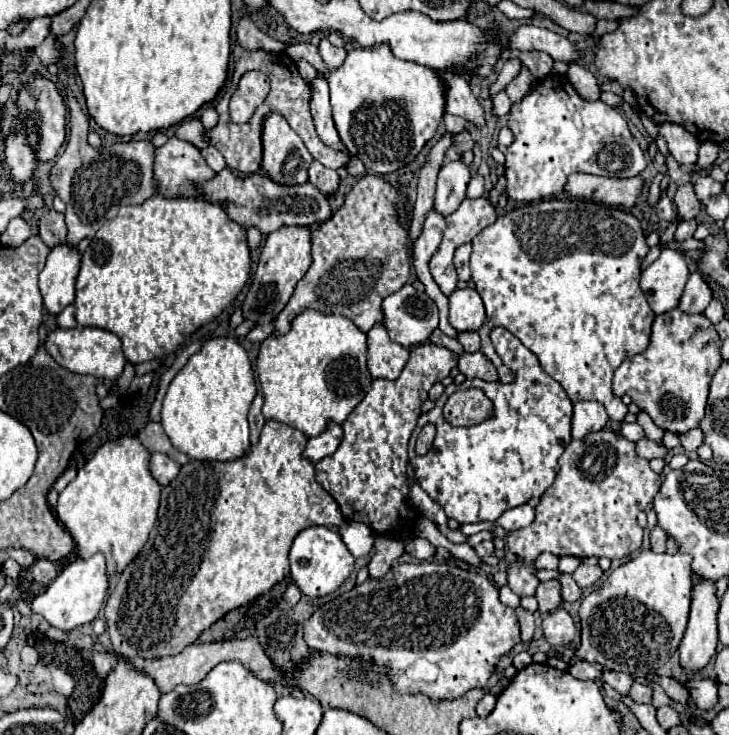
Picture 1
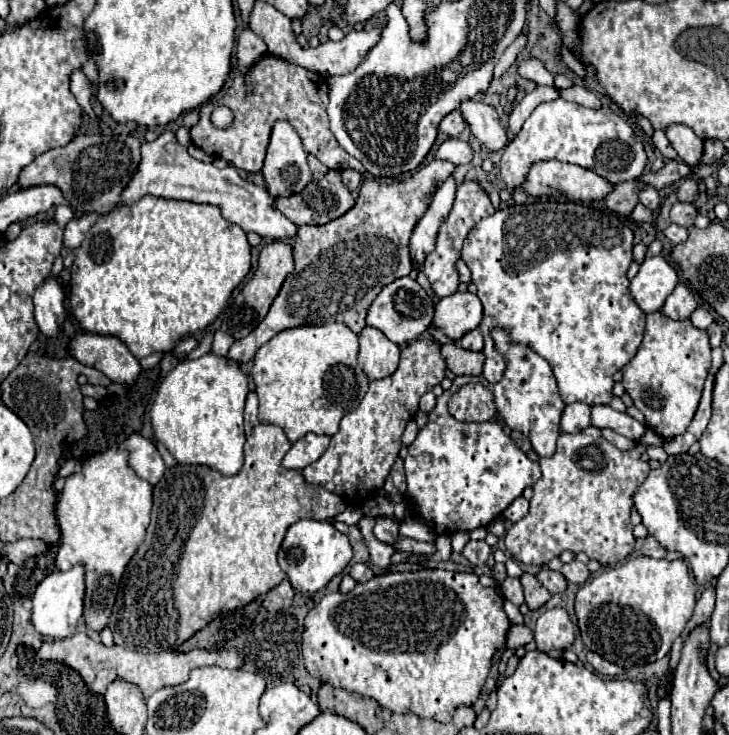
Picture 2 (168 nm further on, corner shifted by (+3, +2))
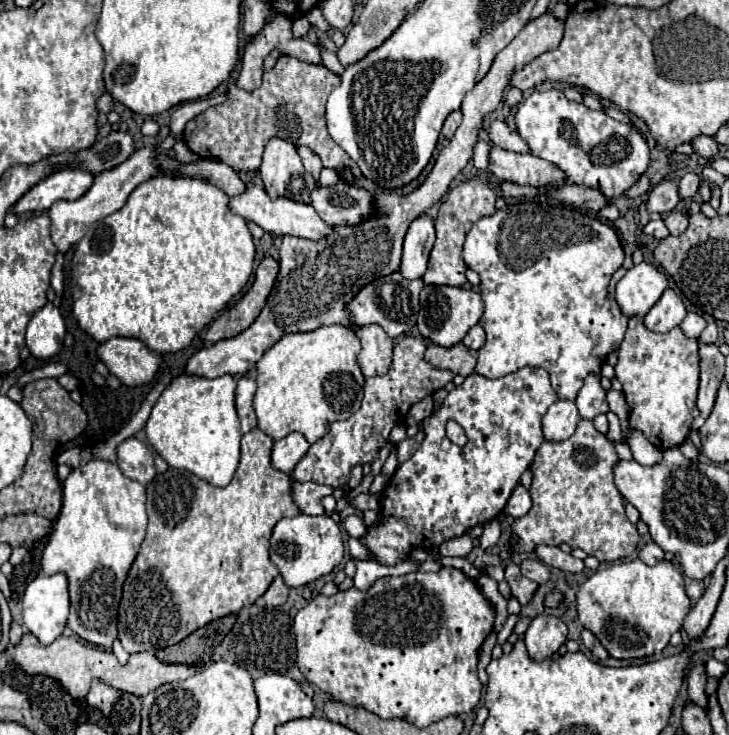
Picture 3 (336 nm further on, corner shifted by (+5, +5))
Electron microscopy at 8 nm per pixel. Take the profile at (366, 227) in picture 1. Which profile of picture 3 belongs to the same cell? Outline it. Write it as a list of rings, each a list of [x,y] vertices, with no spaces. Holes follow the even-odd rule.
[[[544,12],[536,20],[530,20],[522,28],[522,32],[504,50],[498,52],[488,74],[480,82],[476,82],[476,86],[464,96],[462,108],[460,108],[462,124],[458,126],[450,144],[440,150],[432,172],[428,174],[426,182],[418,190],[414,190],[408,196],[398,196],[394,192],[378,194],[374,200],[378,208],[378,216],[354,228],[336,226],[334,236],[328,236],[326,240],[312,242],[296,236],[282,236],[280,274],[268,296],[268,304],[264,306],[256,322],[242,334],[228,340],[220,340],[196,352],[184,368],[186,374],[200,376],[200,378],[218,378],[224,374],[230,374],[230,376],[246,374],[262,358],[262,354],[270,346],[274,346],[284,334],[310,332],[326,324],[350,326],[344,306],[356,296],[358,288],[366,286],[370,280],[378,276],[392,274],[400,268],[402,242],[410,222],[418,218],[424,210],[428,210],[434,202],[438,202],[446,192],[446,188],[450,186],[450,182],[454,180],[454,176],[468,164],[468,160],[472,158],[474,144],[478,140],[478,132],[482,128],[482,120],[484,116],[492,114],[502,102],[502,96],[504,96],[502,92],[508,86],[514,70],[524,68],[542,52],[554,50],[560,44],[562,34],[564,34],[564,22],[554,18],[552,12]]]

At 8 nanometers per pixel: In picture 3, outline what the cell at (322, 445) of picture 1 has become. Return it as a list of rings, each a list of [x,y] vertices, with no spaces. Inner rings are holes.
[[[298,432],[276,440],[272,446],[272,466],[276,470],[290,474],[294,470],[294,466],[298,464],[298,460],[306,454],[308,446],[310,444],[306,442],[306,438]]]

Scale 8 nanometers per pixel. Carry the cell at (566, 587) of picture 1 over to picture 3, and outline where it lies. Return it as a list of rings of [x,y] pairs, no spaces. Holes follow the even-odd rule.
[[[526,558],[526,560],[522,560],[518,566],[520,566],[520,572],[522,572],[526,578],[530,578],[530,580],[534,580],[534,582],[538,582],[538,584],[544,584],[544,582],[550,578],[548,566],[542,564],[540,560]]]

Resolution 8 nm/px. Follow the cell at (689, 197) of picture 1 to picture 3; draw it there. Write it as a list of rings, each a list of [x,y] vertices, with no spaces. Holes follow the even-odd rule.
[[[674,210],[674,212],[670,212],[670,214],[664,216],[664,224],[666,224],[666,228],[670,230],[672,236],[680,236],[688,228],[688,218],[684,216],[684,212],[676,212]]]

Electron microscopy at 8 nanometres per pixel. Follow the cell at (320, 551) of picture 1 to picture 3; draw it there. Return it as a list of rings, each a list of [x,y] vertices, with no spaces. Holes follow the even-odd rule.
[[[298,514],[294,518],[282,518],[270,538],[270,560],[280,570],[286,586],[298,588],[320,576],[330,574],[344,554],[344,542],[338,524],[330,516],[306,516]]]

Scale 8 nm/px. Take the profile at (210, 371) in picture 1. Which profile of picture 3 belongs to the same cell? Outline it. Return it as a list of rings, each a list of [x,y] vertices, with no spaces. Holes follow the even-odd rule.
[[[180,374],[162,392],[146,422],[148,444],[178,470],[188,470],[212,486],[226,486],[240,460],[240,424],[234,408],[236,380],[222,376],[216,380]]]

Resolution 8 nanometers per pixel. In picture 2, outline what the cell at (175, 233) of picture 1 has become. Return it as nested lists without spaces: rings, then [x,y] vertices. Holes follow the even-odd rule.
[[[146,195],[146,197],[142,197],[140,201],[136,201],[132,205],[124,205],[118,211],[112,211],[112,213],[100,217],[90,227],[84,243],[76,249],[76,259],[74,259],[74,265],[70,269],[72,271],[70,309],[72,309],[72,315],[76,317],[76,321],[78,321],[78,325],[84,331],[98,333],[98,335],[114,335],[114,337],[118,337],[118,339],[122,339],[126,343],[126,347],[130,349],[130,353],[136,359],[142,359],[142,357],[158,353],[158,351],[172,351],[182,339],[194,335],[196,331],[206,329],[220,315],[220,311],[224,309],[224,305],[230,299],[232,291],[250,273],[250,267],[252,267],[252,261],[250,261],[250,243],[246,241],[246,233],[238,225],[226,221],[222,217],[222,213],[220,213],[218,207],[214,207],[214,205],[198,205],[198,203],[190,203],[190,201],[160,199],[160,197]]]

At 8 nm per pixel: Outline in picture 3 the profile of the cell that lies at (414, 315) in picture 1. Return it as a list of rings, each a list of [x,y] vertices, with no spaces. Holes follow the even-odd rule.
[[[400,272],[376,278],[374,282],[366,284],[344,308],[350,312],[350,326],[364,326],[364,324],[380,324],[390,338],[402,336],[406,330],[414,328],[418,316],[418,294],[424,282],[406,280]]]

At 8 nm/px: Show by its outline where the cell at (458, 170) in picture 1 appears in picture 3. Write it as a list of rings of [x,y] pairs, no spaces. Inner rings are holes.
[[[420,216],[410,224],[406,232],[400,274],[408,280],[422,278],[422,274],[426,272],[432,246],[434,246],[434,222],[428,216]]]

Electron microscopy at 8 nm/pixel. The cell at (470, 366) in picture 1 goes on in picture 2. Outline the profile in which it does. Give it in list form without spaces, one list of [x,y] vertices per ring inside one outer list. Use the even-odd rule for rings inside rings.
[[[456,343],[442,345],[442,355],[446,359],[448,369],[454,375],[482,375],[484,367],[484,353],[474,353],[468,349],[462,349]]]

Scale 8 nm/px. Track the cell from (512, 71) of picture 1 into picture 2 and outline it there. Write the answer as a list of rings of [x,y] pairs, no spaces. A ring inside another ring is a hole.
[[[534,57],[522,59],[518,65],[518,75],[528,81],[534,81],[536,85],[552,87],[552,73],[544,67],[544,63],[540,59],[534,59]]]

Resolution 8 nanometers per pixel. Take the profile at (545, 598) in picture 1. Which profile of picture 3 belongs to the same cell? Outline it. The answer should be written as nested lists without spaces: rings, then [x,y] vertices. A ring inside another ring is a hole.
[[[508,562],[504,570],[506,570],[506,582],[508,582],[510,588],[512,588],[512,596],[514,596],[522,606],[528,604],[530,598],[532,598],[532,594],[534,594],[536,588],[538,588],[538,584],[534,584],[532,580],[526,580],[526,578],[520,574],[520,568],[518,568],[514,562]]]

